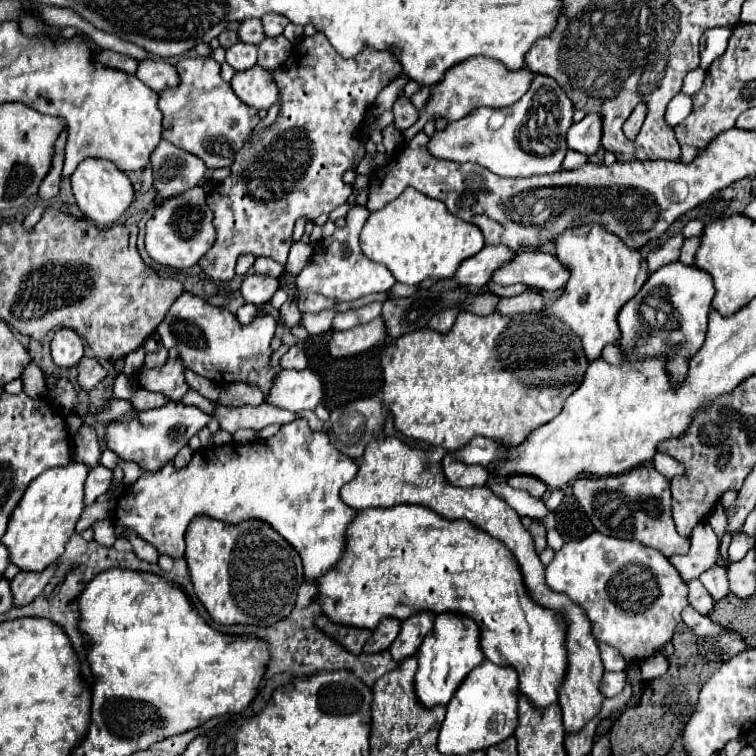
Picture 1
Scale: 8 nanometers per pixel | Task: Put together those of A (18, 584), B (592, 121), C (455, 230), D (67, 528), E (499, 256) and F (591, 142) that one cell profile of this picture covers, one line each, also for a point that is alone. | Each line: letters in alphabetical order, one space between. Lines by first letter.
A
B F
C
D
E

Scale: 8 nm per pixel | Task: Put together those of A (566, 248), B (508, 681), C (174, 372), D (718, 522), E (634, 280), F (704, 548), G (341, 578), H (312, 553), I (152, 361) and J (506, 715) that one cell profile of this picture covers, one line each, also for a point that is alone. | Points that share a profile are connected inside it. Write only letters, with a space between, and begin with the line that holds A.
A E
B J
C
D
F
G
H
I

